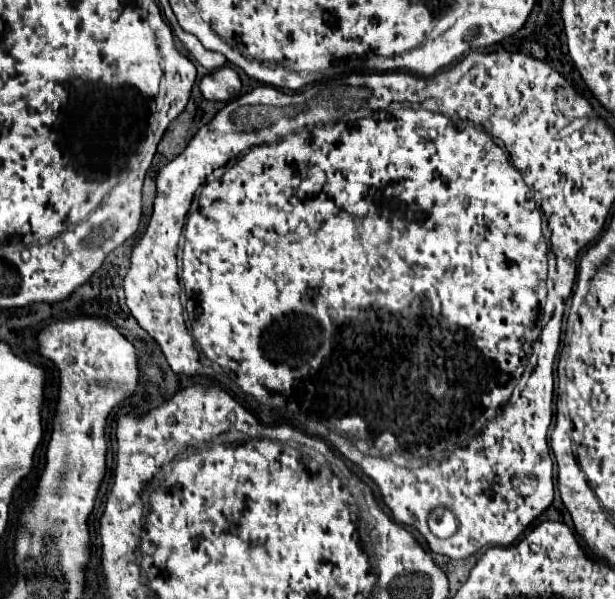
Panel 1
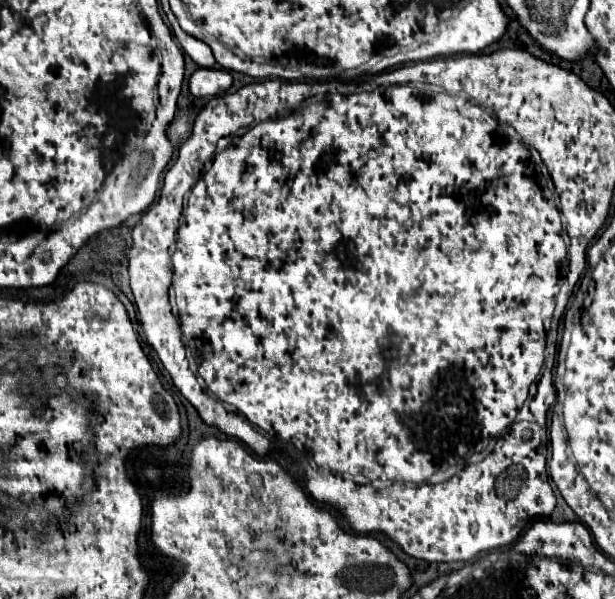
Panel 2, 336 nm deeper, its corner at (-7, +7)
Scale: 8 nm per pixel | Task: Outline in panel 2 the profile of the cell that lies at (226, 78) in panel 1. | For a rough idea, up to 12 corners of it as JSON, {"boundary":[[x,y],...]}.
{"boundary":[[198,69],[190,77],[194,97],[214,97],[232,85],[226,69]]}

